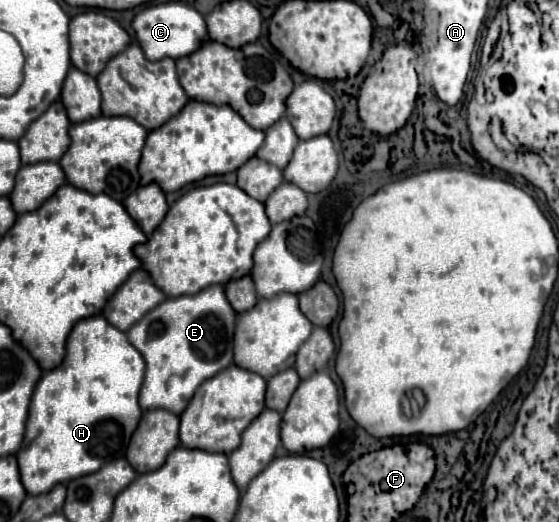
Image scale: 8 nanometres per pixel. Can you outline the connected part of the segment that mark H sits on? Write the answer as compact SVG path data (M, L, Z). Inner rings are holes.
M92 316L92 318L86 318L82 322L78 322L74 326L74 330L70 332L70 338L66 342L66 358L64 362L54 368L54 370L48 370L40 382L36 384L34 392L32 394L32 404L30 404L30 414L28 414L28 422L26 422L26 436L24 436L24 442L18 450L18 466L20 466L20 478L22 478L22 484L26 486L26 492L28 494L44 494L48 492L52 486L56 484L62 484L62 482L68 482L68 480L74 480L74 478L80 478L82 474L92 474L96 472L102 464L110 462L110 460L116 460L116 458L122 458L126 454L126 448L128 448L128 442L130 442L130 436L132 432L136 430L138 422L140 422L140 416L142 416L142 410L138 406L138 392L140 392L140 386L142 386L142 378L144 378L144 358L142 354L128 342L126 334L114 326L110 326L110 322L106 322L104 316Z

